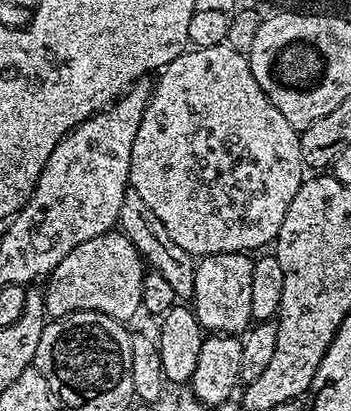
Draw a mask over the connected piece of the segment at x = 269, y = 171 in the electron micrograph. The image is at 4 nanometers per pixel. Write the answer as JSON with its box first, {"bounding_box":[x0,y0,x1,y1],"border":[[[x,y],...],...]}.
{"bounding_box":[128,44,306,258],"border":[[[220,44],[198,50],[194,48],[186,50],[161,71],[161,78],[166,80],[185,80],[188,84],[201,84],[204,88],[183,88],[180,84],[159,83],[153,87],[148,109],[144,112],[142,122],[138,126],[138,134],[134,138],[132,165],[128,175],[131,188],[142,194],[142,202],[146,202],[150,210],[154,210],[154,215],[162,222],[162,226],[166,226],[170,238],[174,238],[174,242],[178,242],[178,246],[182,246],[182,250],[186,250],[194,258],[223,252],[251,253],[252,248],[260,248],[263,244],[271,245],[282,226],[282,218],[286,218],[286,210],[290,210],[290,202],[294,202],[294,194],[298,194],[301,184],[306,179],[306,169],[300,149],[300,132],[293,128],[290,122],[286,122],[282,114],[278,114],[278,110],[266,98],[266,94],[262,94],[257,84],[249,82],[246,78],[240,78],[240,70],[250,70],[247,55],[227,44]]]}

